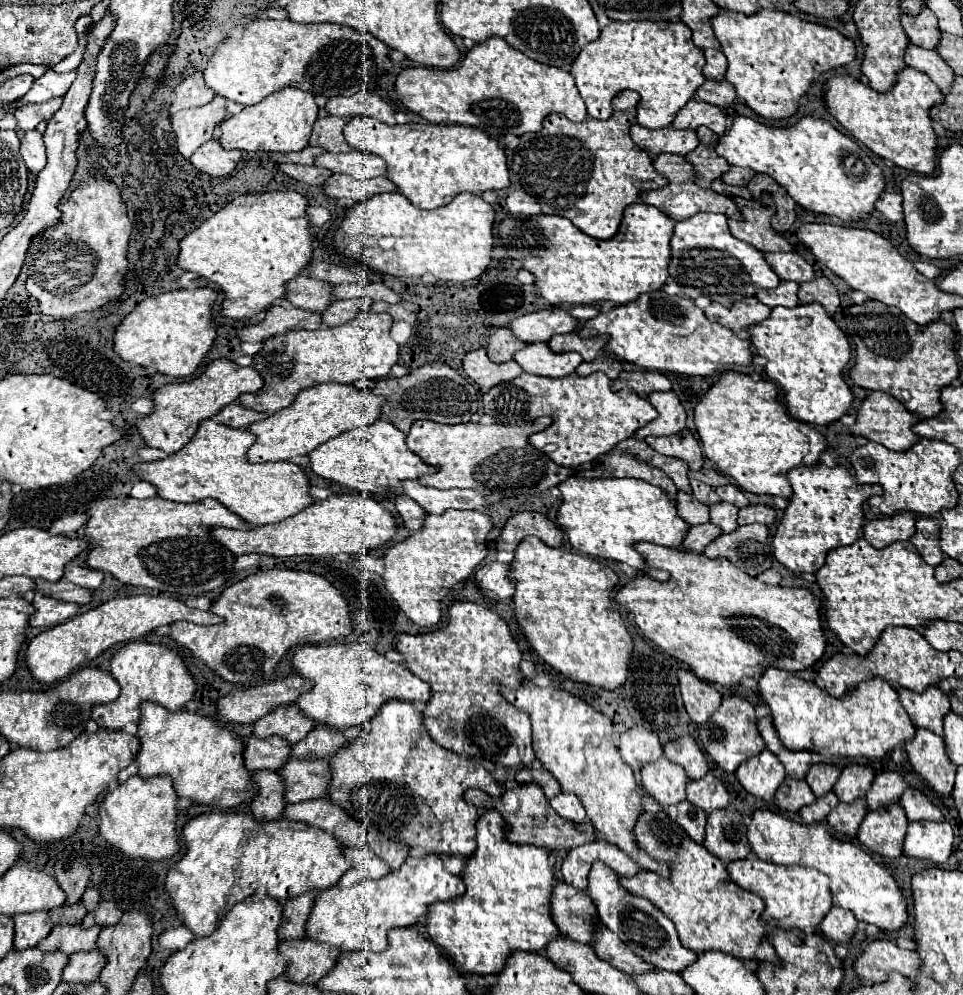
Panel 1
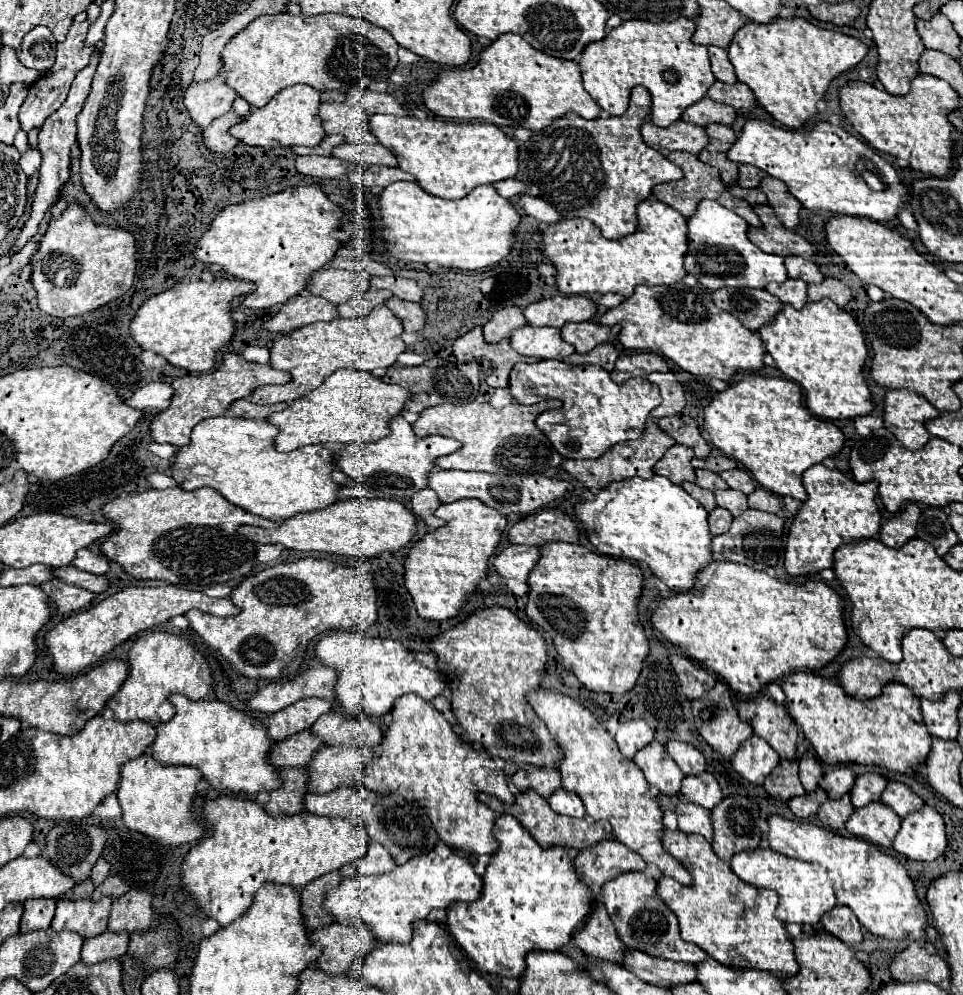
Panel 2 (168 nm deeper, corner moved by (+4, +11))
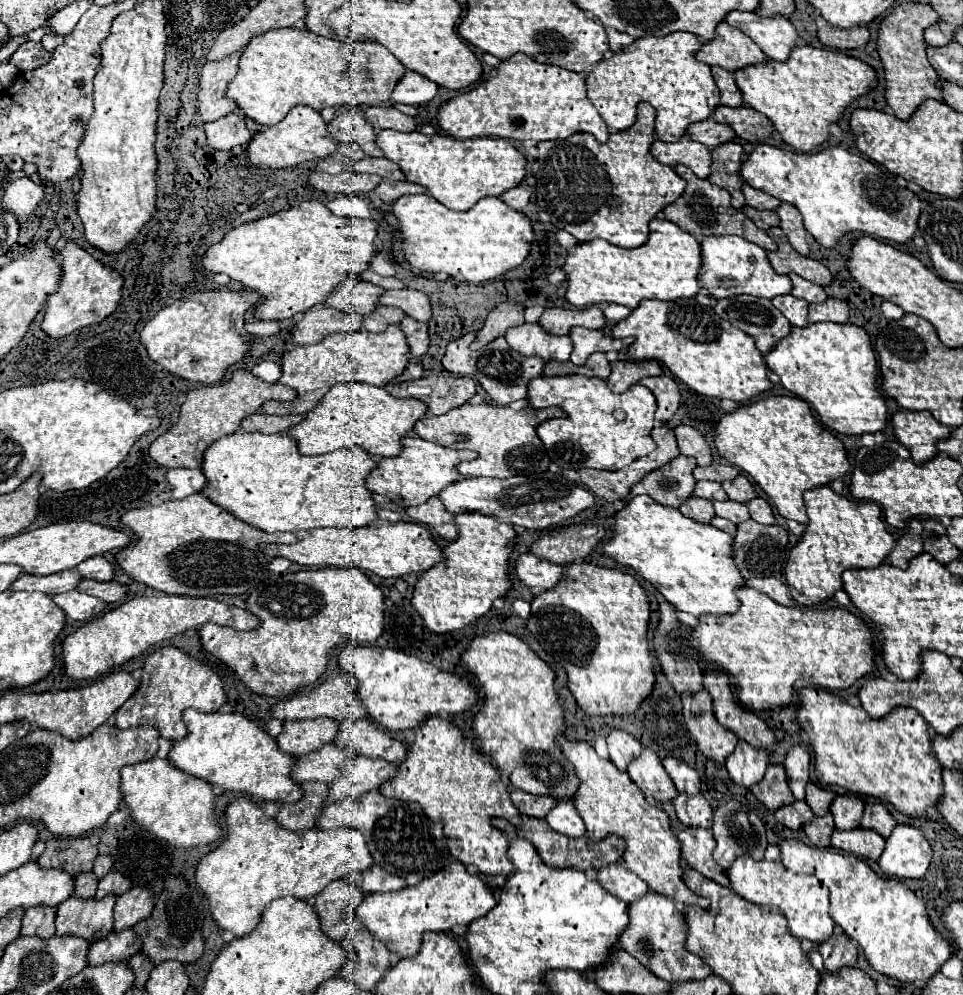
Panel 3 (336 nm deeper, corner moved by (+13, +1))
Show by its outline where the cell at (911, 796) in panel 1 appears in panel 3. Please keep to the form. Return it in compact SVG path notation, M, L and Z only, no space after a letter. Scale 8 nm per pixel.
M874 801L874 803L868 803L868 805L866 805L864 817L862 817L860 825L866 827L866 829L878 831L882 837L888 837L888 835L892 833L892 829L894 829L896 821L894 821L892 813L886 809L886 805Z

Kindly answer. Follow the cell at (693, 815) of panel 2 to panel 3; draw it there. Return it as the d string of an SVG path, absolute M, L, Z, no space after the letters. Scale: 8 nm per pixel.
M680 829L676 833L680 845L682 845L682 859L698 869L702 875L718 881L718 883L728 883L724 871L714 863L712 859L712 849L716 847L712 831L710 829Z

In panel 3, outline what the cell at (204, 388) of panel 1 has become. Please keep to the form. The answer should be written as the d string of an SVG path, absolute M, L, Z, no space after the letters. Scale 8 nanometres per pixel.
M238 369L234 371L232 379L228 379L226 383L216 383L216 385L206 385L206 387L196 387L186 391L186 401L180 407L178 421L150 445L148 453L162 467L198 469L204 449L218 437L238 431L240 421L246 415L256 413L264 401L268 399L292 401L294 397L296 397L294 389L284 387L280 383L266 383L254 377L250 371Z

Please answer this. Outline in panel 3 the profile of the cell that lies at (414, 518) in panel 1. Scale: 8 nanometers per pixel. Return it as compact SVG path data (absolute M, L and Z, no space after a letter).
M430 497L430 501L416 505L416 507L408 507L406 515L410 521L424 525L426 529L434 531L436 535L440 535L446 541L456 539L456 525L454 525L454 515L448 513L444 509L444 505L440 503L438 497Z

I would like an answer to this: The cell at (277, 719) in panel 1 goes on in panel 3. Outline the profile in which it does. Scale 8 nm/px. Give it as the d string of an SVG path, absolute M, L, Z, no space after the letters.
M328 717L286 721L282 733L276 737L276 743L280 751L290 753L292 757L300 757L326 743L332 743L336 731L338 731L338 721Z

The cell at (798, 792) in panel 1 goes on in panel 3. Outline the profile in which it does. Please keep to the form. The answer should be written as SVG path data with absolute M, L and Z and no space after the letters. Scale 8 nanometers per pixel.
M768 765L764 779L752 787L752 793L762 801L770 811L776 811L782 805L788 805L794 801L792 791L786 783L784 765Z

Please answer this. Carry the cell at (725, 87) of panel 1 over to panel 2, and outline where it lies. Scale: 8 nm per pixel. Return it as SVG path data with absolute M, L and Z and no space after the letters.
M715 81L713 87L709 89L709 95L707 97L709 99L715 99L717 103L729 105L729 107L733 107L737 111L751 111L757 105L753 91L745 83L727 85L727 83Z

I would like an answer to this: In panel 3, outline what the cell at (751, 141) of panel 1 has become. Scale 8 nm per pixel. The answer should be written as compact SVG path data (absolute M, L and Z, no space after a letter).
M758 143L754 151L748 155L748 159L740 167L740 177L772 197L780 201L792 203L804 219L804 229L824 247L834 247L838 237L846 231L860 231L864 235L876 237L876 239L886 239L886 241L896 241L896 243L906 243L912 239L916 233L916 221L920 215L920 199L904 187L898 187L894 177L886 177L884 171L876 165L864 159L862 155L848 153L846 149L834 145L826 147L822 151L814 153L794 153L794 151L784 151L774 145Z

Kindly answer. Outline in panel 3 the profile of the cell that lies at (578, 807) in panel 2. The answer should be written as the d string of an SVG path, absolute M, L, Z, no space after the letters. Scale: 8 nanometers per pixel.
M570 799L558 801L556 807L552 809L552 813L548 813L546 821L554 831L568 835L568 837L582 837L586 833L584 821L578 815L578 811Z

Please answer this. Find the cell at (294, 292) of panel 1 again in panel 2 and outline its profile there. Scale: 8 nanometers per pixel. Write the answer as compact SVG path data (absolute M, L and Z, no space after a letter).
M321 269L313 275L313 283L309 291L313 295L325 297L327 301L339 305L347 303L349 299L369 291L371 275L365 271L345 271L345 269Z

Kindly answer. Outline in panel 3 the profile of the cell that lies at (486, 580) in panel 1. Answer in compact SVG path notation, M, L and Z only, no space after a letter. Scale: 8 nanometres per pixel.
M524 553L516 559L514 571L516 571L518 581L522 585L526 585L528 589L534 589L534 593L550 589L562 577L560 565L554 565L550 561L534 557L530 553Z

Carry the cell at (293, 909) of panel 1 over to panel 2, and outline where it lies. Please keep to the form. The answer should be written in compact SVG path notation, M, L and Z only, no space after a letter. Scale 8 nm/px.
M333 871L329 875L323 875L321 879L309 883L303 891L301 891L301 899L303 899L303 915L305 915L305 921L307 921L307 929L315 931L319 927L327 927L331 923L335 923L335 917L331 913L325 911L323 907L323 901L325 901L325 895L337 887L341 883L341 873L339 871Z

